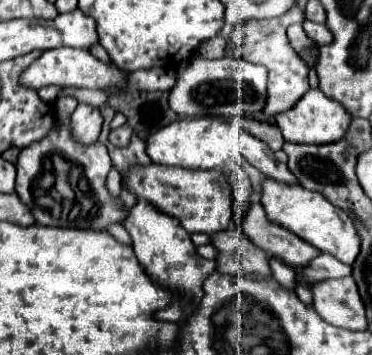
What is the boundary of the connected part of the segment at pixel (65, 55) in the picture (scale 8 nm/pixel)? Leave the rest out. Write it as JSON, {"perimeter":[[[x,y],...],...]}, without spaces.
{"perimeter":[[[59,47],[59,49],[49,49],[45,53],[41,53],[41,57],[37,57],[19,77],[21,87],[29,87],[39,91],[41,87],[47,85],[57,85],[57,87],[85,87],[85,89],[103,89],[103,87],[111,87],[111,85],[125,85],[127,75],[117,69],[115,65],[107,65],[101,63],[99,59],[95,59],[89,51],[83,49],[73,49],[73,47]]]}

